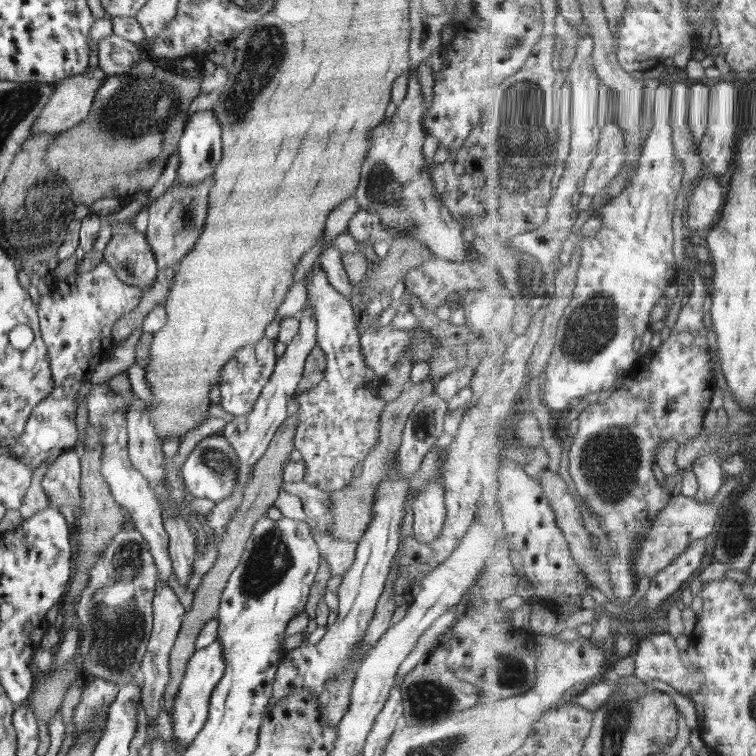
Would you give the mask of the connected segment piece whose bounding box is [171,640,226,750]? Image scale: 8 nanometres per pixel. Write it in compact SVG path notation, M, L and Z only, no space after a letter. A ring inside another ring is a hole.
M212 642L207 648L195 650L192 657L186 663L186 674L180 683L174 706L171 711L171 721L173 723L174 746L184 746L184 750L192 744L192 740L207 722L209 704L212 691L224 676L226 663L224 663L222 646L217 642Z

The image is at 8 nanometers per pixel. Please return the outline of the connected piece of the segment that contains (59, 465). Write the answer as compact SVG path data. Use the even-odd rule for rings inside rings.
M76 447L64 451L49 464L48 472L42 479L42 487L52 506L69 506L80 513L82 494L80 493L81 453Z

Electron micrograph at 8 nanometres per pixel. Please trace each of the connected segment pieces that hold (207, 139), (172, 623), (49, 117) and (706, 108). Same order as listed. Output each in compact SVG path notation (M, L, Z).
M213 109L205 112L196 112L189 116L183 127L183 134L178 140L180 168L177 171L177 179L182 184L197 184L214 175L217 165L220 163L223 147L221 144L222 130Z
M157 580L153 596L153 629L139 671L140 677L143 678L140 702L142 702L142 706L146 710L148 720L157 717L160 713L161 702L163 702L166 685L171 675L169 672L171 649L176 643L178 631L181 629L186 614L176 592L170 586L167 586L165 582Z
M89 66L82 74L72 75L58 81L42 113L35 118L29 131L30 136L46 134L58 136L70 128L77 127L82 120L88 117L95 95L107 76L108 74L100 67Z
M693 82L691 95L691 122L698 143L704 141L709 132L709 114L712 112L713 86Z

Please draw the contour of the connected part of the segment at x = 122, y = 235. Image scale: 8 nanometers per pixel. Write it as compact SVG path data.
M128 219L113 225L112 238L103 253L115 275L140 287L142 294L154 285L158 273L155 255L144 230L136 229Z

